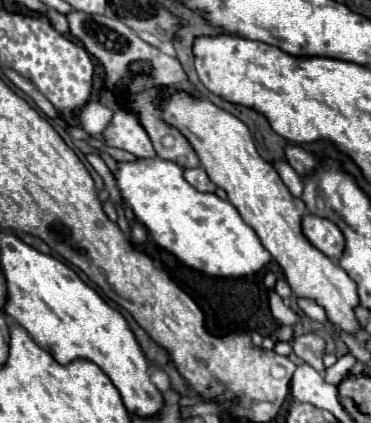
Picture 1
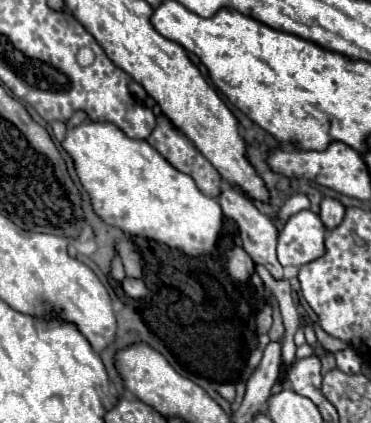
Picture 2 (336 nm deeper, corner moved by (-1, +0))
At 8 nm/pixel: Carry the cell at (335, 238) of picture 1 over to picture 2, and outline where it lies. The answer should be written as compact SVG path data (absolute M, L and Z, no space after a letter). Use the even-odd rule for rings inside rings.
M300 211L288 219L278 235L278 261L286 265L304 265L326 253L326 227L312 211Z

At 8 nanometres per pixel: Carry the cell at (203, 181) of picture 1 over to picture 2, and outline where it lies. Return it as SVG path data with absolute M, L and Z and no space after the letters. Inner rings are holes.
M228 185L222 187L222 191L216 197L216 201L220 203L224 215L230 217L230 219L234 219L238 223L240 237L242 237L242 247L252 257L252 261L258 263L258 265L264 265L276 279L280 279L282 277L282 265L276 259L276 239L278 239L278 231L272 225L272 221L268 219L268 215L260 213L250 199L246 199L240 191L236 191L234 187L228 187Z

